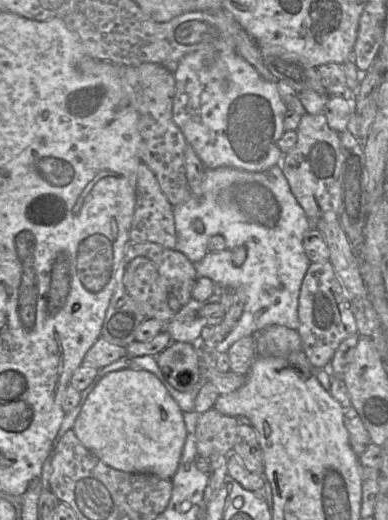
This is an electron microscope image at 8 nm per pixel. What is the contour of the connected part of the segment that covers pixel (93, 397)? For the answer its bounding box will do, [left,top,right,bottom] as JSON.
[72,370,187,480]

